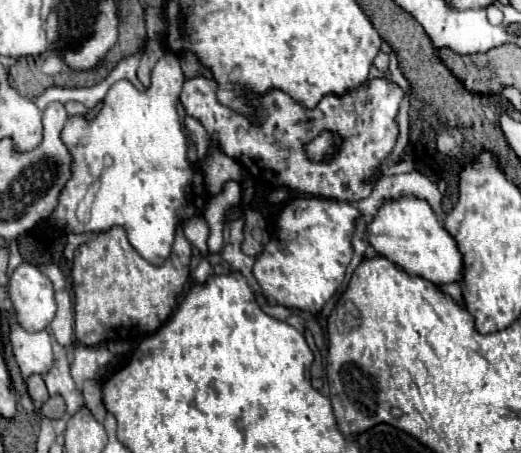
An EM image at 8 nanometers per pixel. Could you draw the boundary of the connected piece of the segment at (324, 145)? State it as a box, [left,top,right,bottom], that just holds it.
[308,132,340,160]

